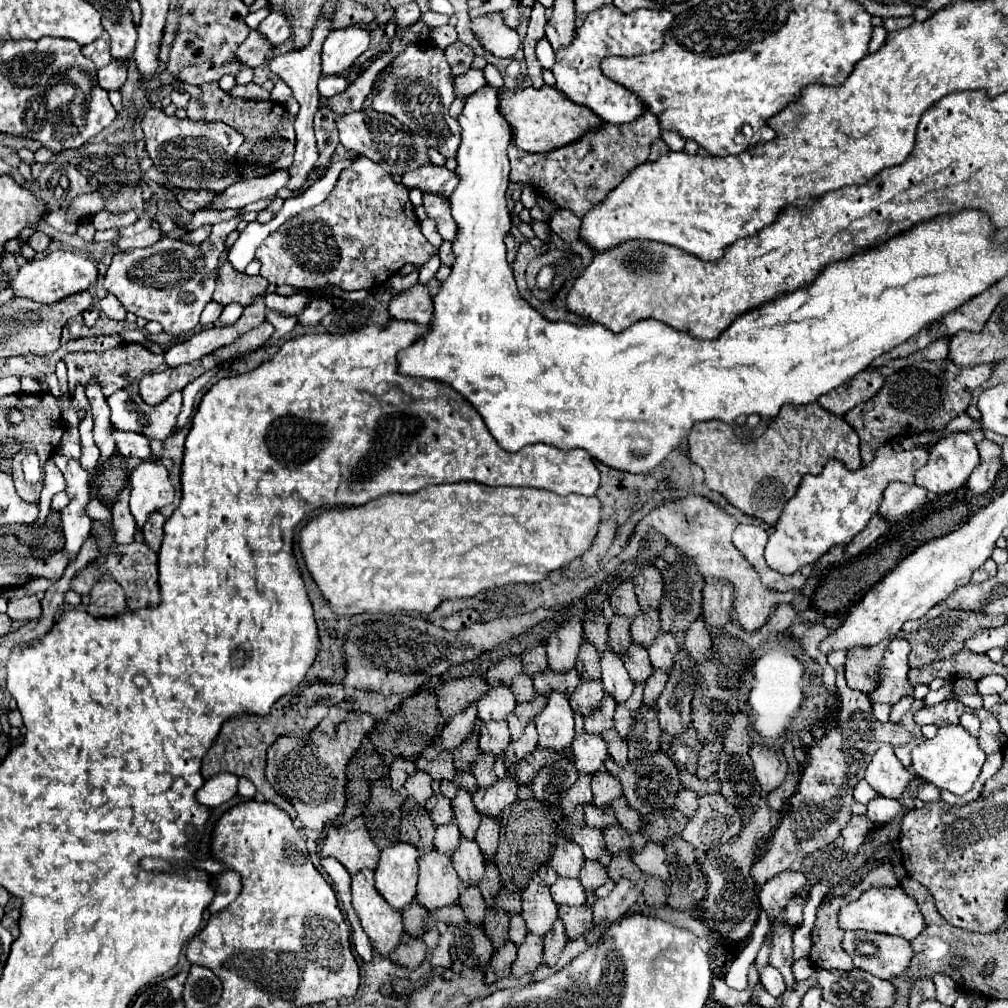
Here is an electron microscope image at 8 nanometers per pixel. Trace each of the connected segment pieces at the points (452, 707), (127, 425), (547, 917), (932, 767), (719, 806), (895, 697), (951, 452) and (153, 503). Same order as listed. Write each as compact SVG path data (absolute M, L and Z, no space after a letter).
M432 678L438 696L438 708L446 722L452 716L464 712L472 702L478 702L486 692L488 684L482 678L460 678L452 682L442 682L440 678Z
M118 390L112 396L106 398L108 406L110 406L110 422L112 422L112 430L124 430L124 432L138 432L144 434L150 440L166 440L174 434L176 430L176 418L180 414L180 406L182 406L182 394L174 392L170 394L162 404L150 406L146 404L138 392L134 390Z
M538 876L522 892L522 916L526 920L528 934L536 934L540 938L544 938L558 918L558 908L550 898L550 890Z
M960 724L938 728L934 738L924 740L912 750L912 770L928 784L934 784L940 790L948 790L958 796L966 794L972 788L984 760L986 760L986 754L980 750L978 740L970 736Z
M710 794L700 798L700 808L694 818L688 820L682 838L696 850L708 852L722 846L740 832L740 814L728 804L722 794Z
M894 638L884 654L880 686L870 694L872 702L884 702L894 706L900 698L912 694L912 686L908 682L908 654L910 644L902 638Z
M968 432L964 434L948 434L946 438L938 440L932 448L930 448L930 460L924 468L920 468L916 472L916 486L922 486L934 494L948 494L954 492L958 488L962 488L968 480L968 476L972 474L972 470L980 464L980 454L978 448L972 440L972 436Z
M158 460L140 462L132 470L130 482L130 512L136 520L138 532L142 532L148 516L174 500L174 488L168 480L168 470Z

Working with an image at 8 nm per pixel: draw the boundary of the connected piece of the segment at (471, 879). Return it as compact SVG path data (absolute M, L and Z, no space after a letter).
M460 838L460 848L452 856L452 864L462 886L478 886L480 878L484 878L484 856L474 840Z

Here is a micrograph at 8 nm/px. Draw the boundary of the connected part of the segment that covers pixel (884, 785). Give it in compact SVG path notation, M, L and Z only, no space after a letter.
M884 744L870 760L866 768L866 782L884 798L898 800L908 788L914 774L910 774L896 758L894 748Z

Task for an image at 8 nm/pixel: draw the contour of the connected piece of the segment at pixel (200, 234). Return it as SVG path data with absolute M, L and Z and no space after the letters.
M204 224L204 226L196 228L196 230L190 230L190 232L186 233L181 240L188 244L201 244L208 238L211 228L212 225Z

